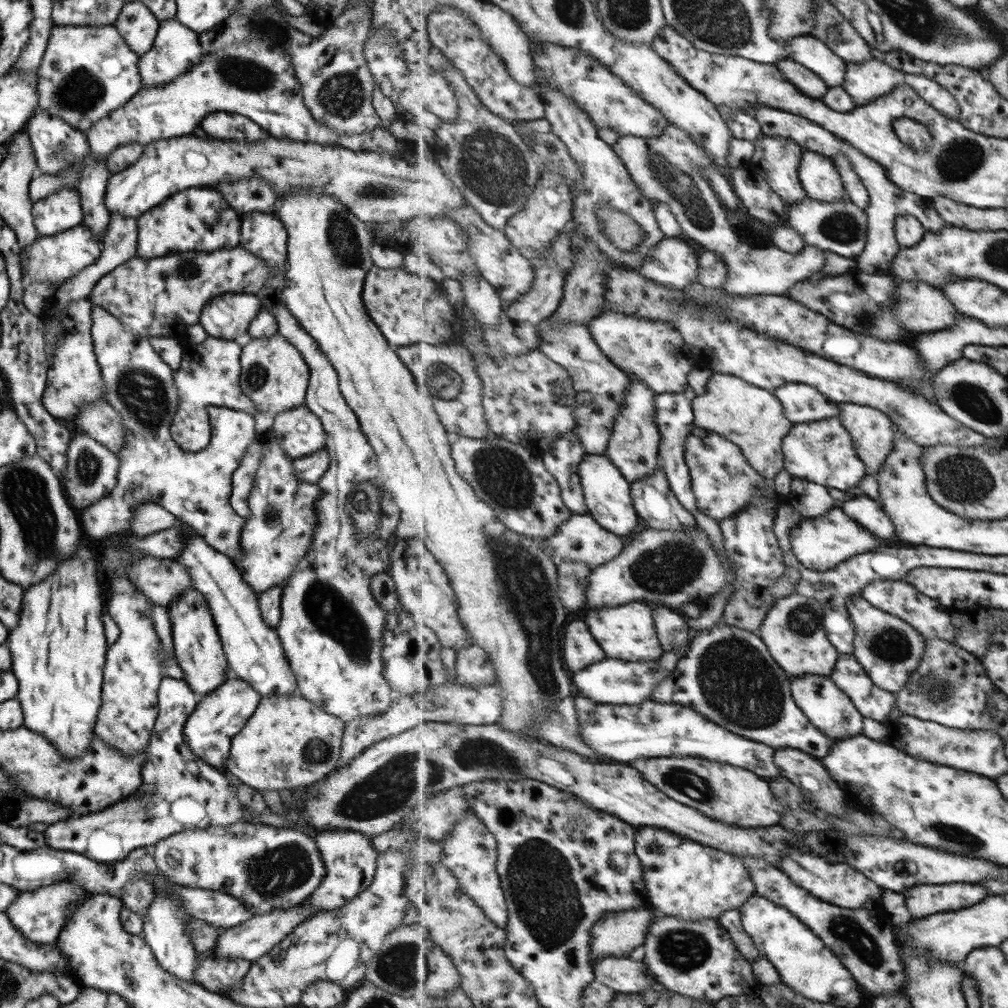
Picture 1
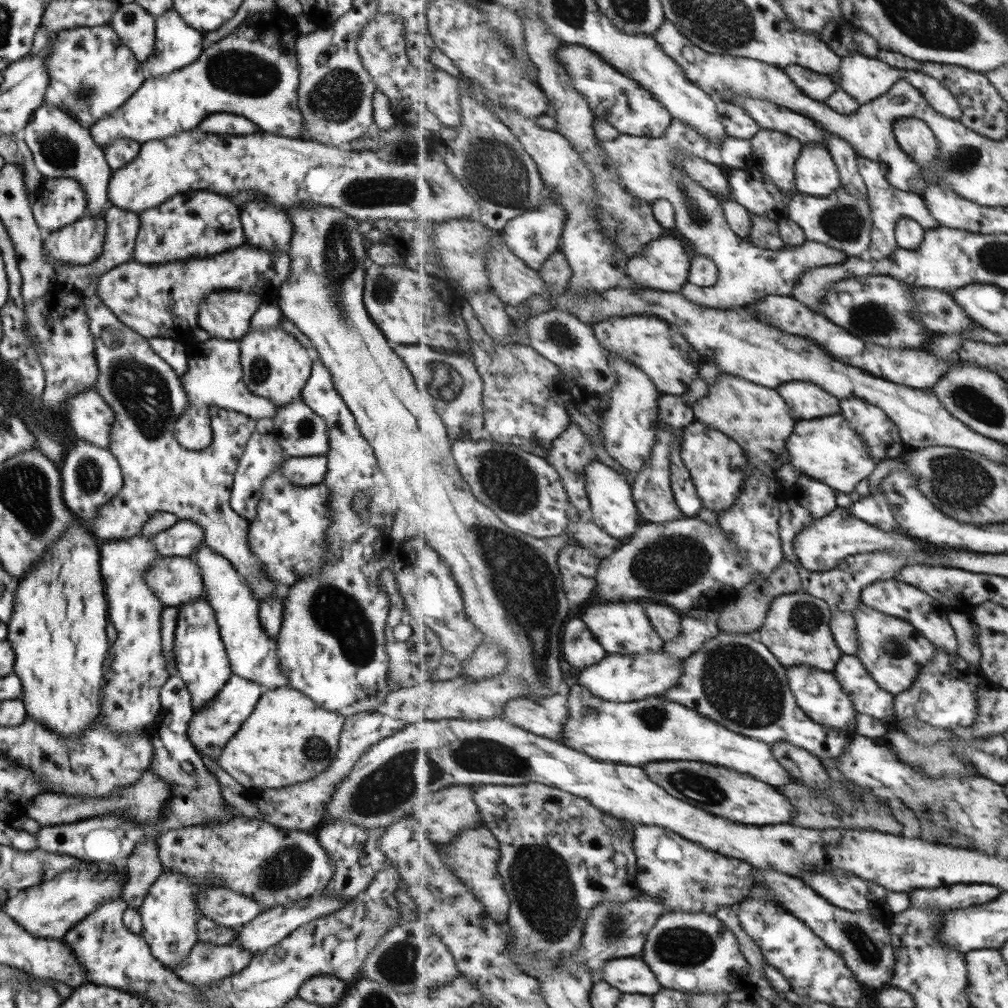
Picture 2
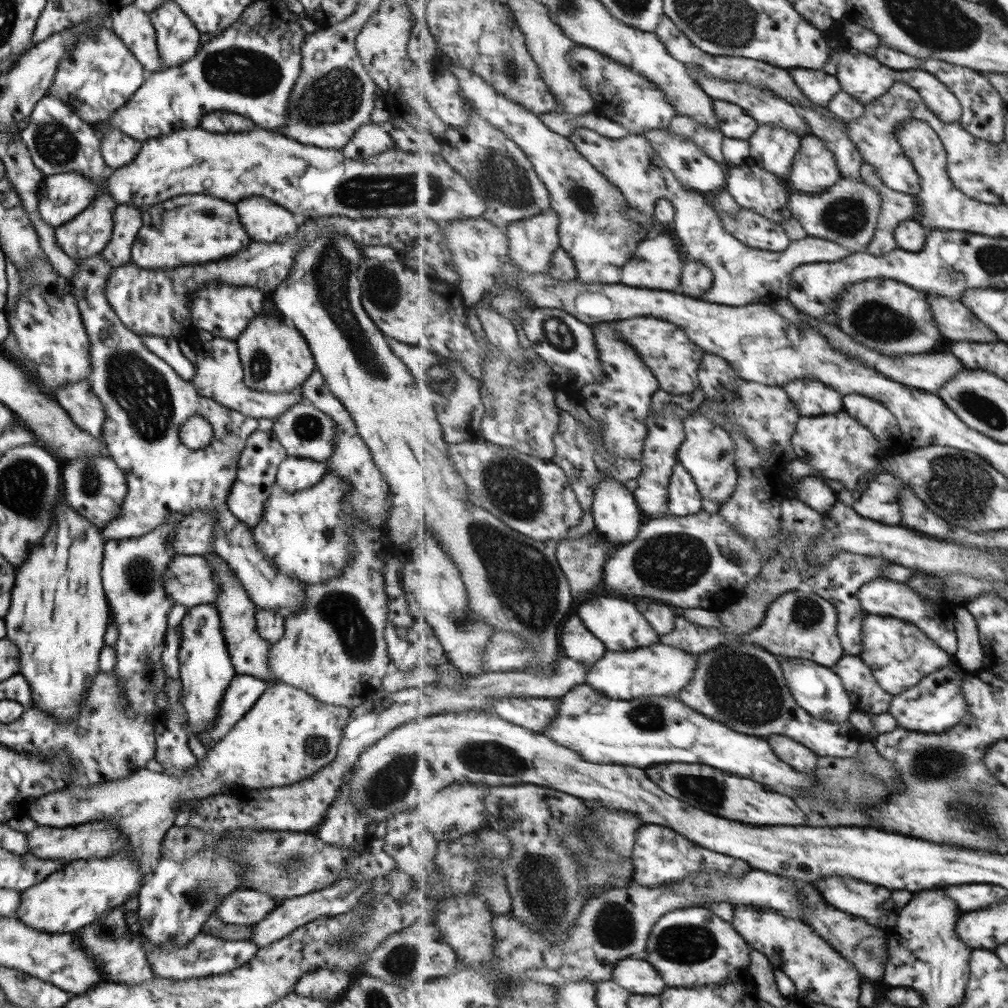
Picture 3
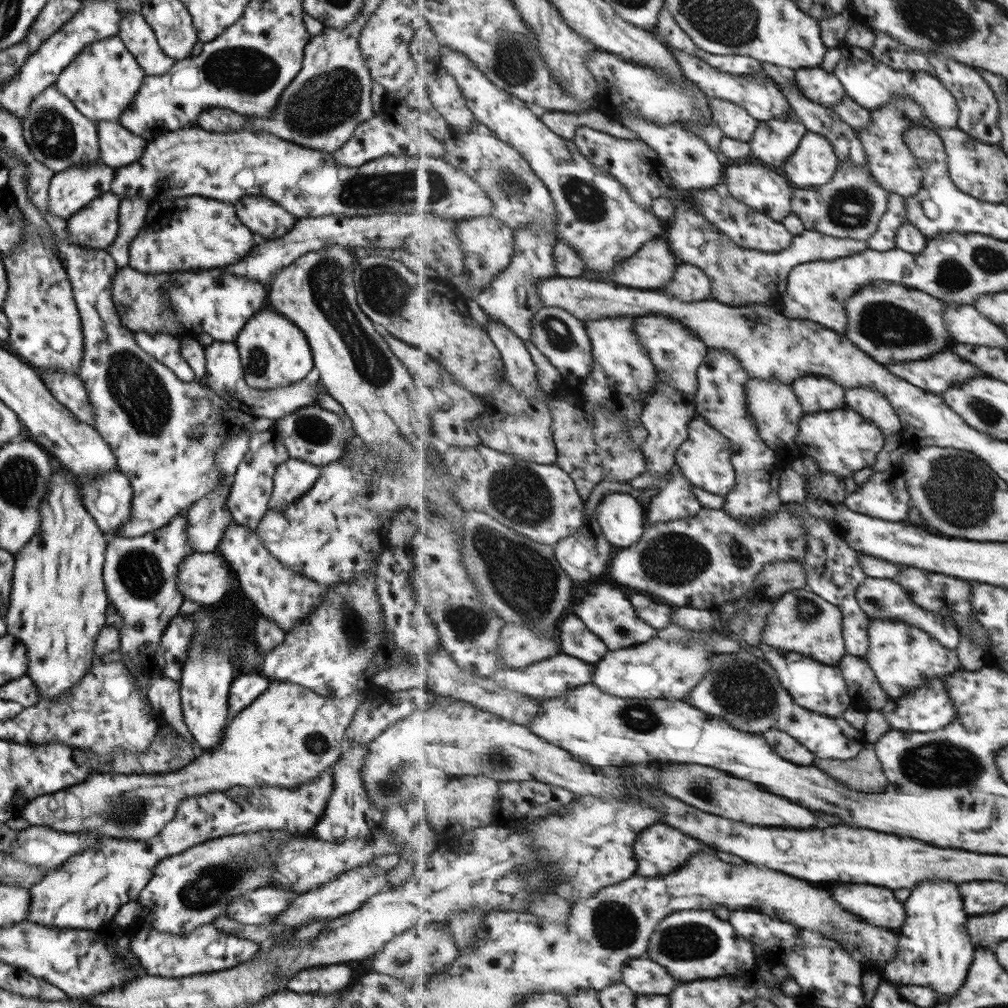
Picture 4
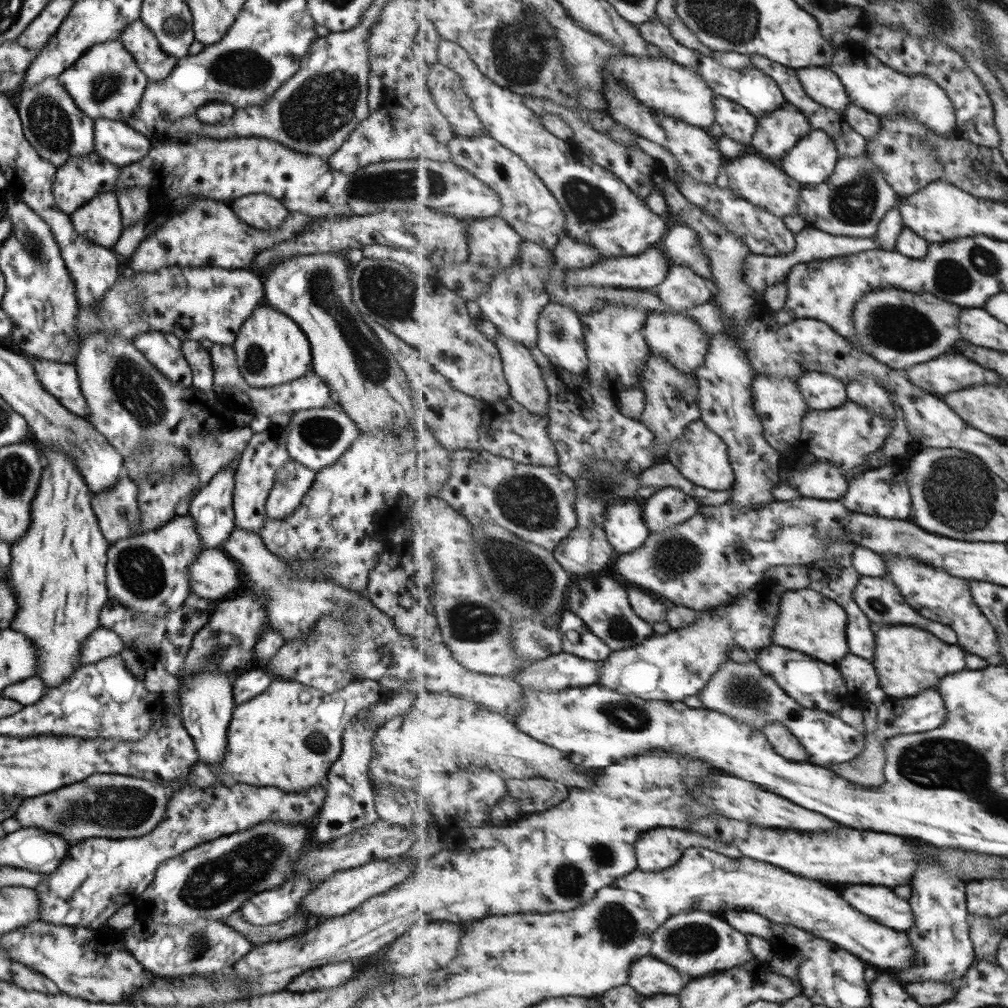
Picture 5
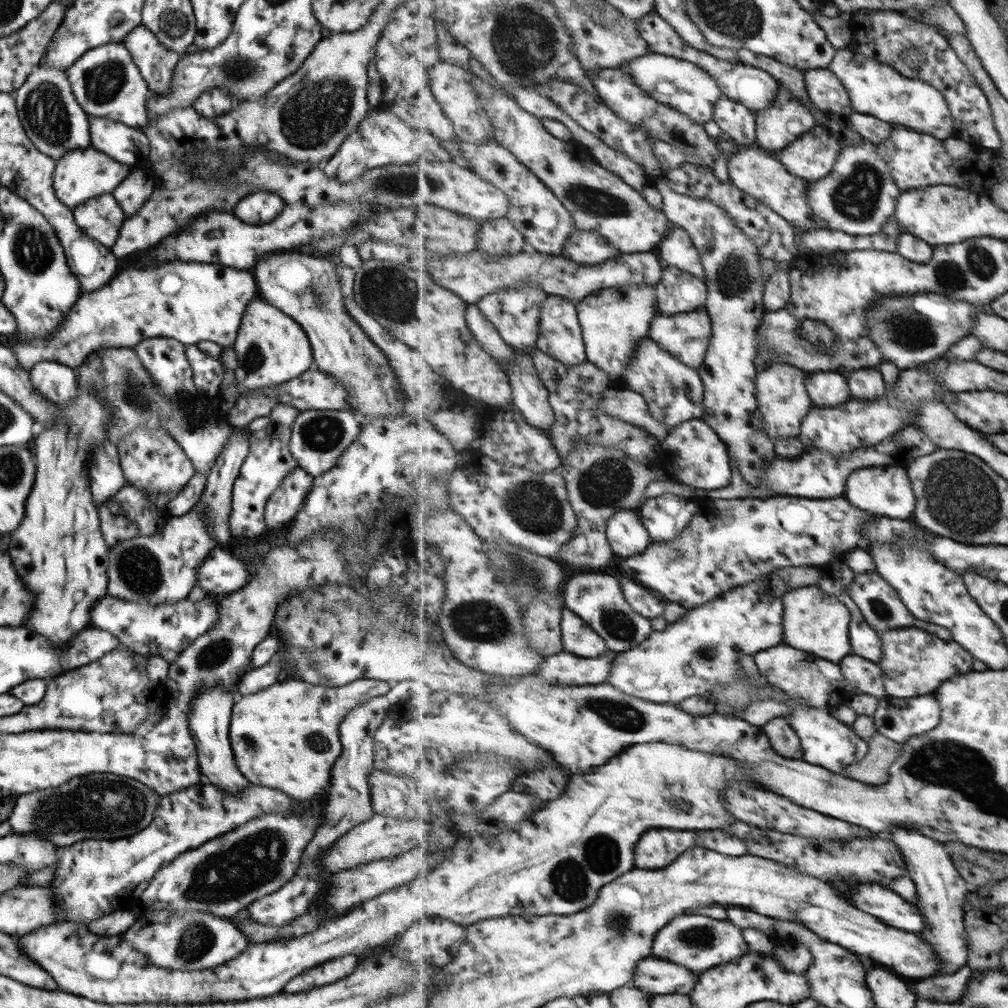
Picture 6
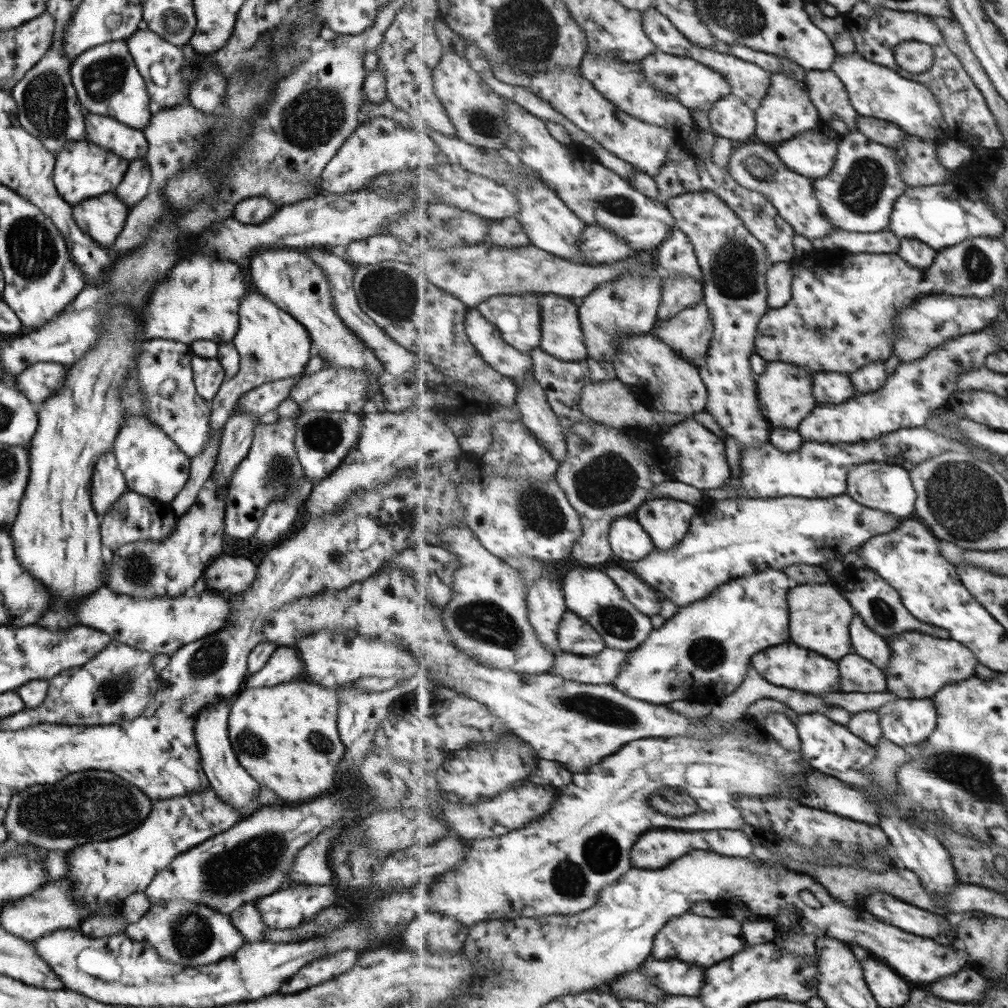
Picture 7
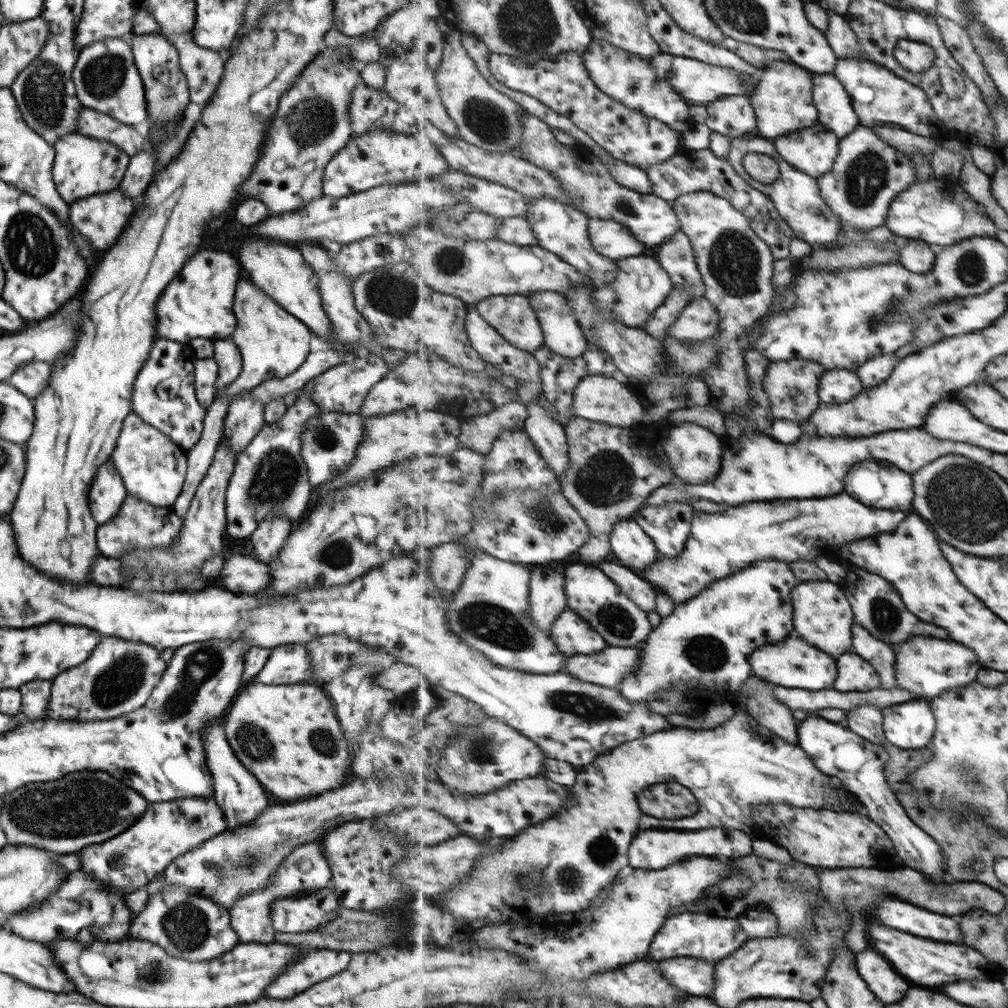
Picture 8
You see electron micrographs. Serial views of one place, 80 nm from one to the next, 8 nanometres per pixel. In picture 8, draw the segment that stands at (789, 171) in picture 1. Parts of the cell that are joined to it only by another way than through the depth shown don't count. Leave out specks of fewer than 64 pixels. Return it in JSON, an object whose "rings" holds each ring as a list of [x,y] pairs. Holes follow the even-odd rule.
{"rings":[[[777,61],[764,69],[756,92],[751,96],[758,118],[758,136],[774,140],[809,128],[819,120],[820,114],[814,101],[813,76],[815,73],[796,63]]]}

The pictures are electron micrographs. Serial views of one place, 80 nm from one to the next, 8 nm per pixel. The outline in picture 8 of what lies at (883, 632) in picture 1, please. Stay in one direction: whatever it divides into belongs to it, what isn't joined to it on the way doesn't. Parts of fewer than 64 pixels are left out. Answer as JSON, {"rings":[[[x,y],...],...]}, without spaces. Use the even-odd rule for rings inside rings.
{"rings":[[[913,636],[903,643],[893,645],[897,654],[897,687],[912,692],[918,698],[932,699],[952,688],[961,688],[978,680],[982,668],[980,657],[972,649],[955,640],[937,640],[929,636]]]}

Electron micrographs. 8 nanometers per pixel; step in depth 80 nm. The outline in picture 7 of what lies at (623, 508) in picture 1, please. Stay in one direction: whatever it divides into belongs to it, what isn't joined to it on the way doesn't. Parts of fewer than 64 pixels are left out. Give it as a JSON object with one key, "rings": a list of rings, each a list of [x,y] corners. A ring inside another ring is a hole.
{"rings":[[[632,516],[615,519],[609,534],[612,551],[629,562],[639,562],[651,556],[657,550],[652,537],[644,530],[640,522]]]}

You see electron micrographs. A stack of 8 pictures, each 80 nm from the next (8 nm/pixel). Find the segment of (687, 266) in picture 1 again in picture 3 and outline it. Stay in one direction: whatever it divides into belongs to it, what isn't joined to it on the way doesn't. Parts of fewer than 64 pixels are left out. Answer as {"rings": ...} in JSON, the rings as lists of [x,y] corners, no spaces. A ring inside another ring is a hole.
{"rings":[[[657,235],[639,243],[633,258],[621,270],[621,282],[637,288],[677,291],[683,278],[684,266],[681,249],[668,235]]]}

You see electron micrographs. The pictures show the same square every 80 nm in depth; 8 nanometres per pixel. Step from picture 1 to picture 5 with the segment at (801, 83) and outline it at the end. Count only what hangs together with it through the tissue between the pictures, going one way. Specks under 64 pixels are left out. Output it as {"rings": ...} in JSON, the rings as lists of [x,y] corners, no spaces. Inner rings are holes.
{"rings":[[[828,67],[798,69],[799,79],[809,97],[827,108],[844,114],[852,100],[835,73]]]}

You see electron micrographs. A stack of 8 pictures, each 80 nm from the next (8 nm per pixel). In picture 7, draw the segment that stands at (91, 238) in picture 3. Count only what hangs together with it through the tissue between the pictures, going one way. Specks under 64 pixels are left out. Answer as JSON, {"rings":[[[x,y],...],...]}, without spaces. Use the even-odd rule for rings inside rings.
{"rings":[[[104,192],[72,206],[75,224],[100,247],[110,248],[121,232],[128,208],[114,195]]]}

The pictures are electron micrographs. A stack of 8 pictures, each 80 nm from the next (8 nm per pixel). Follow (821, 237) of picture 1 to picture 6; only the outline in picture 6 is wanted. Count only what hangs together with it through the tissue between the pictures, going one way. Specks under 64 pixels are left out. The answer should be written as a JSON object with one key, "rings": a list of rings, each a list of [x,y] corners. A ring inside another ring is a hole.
{"rings":[[[864,139],[852,146],[843,146],[832,174],[808,184],[808,203],[821,228],[846,232],[853,236],[869,236],[884,230],[895,214],[897,198],[902,190],[892,177],[885,160],[879,157],[879,147]]]}

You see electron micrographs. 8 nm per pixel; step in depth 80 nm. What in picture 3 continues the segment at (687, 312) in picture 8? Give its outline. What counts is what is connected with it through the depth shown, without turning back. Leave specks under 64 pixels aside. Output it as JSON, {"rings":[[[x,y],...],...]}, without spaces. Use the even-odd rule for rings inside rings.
{"rings":[[[657,317],[612,321],[612,327],[644,358],[645,364],[658,378],[661,389],[677,395],[696,391],[700,386],[699,371],[707,354],[684,328]]]}

